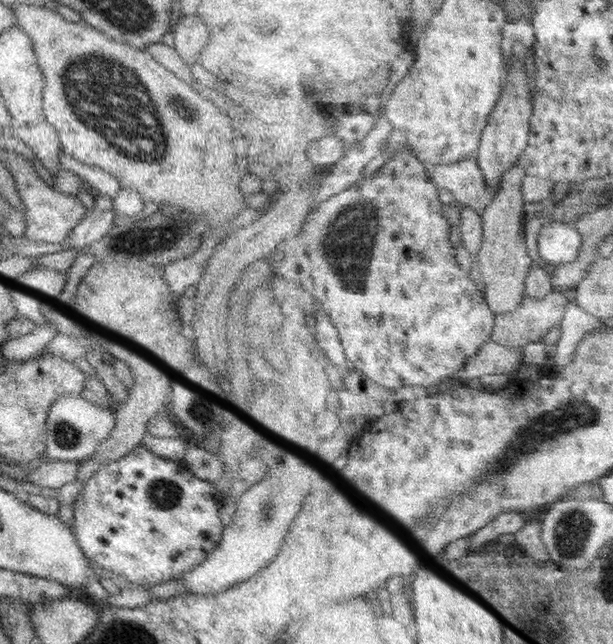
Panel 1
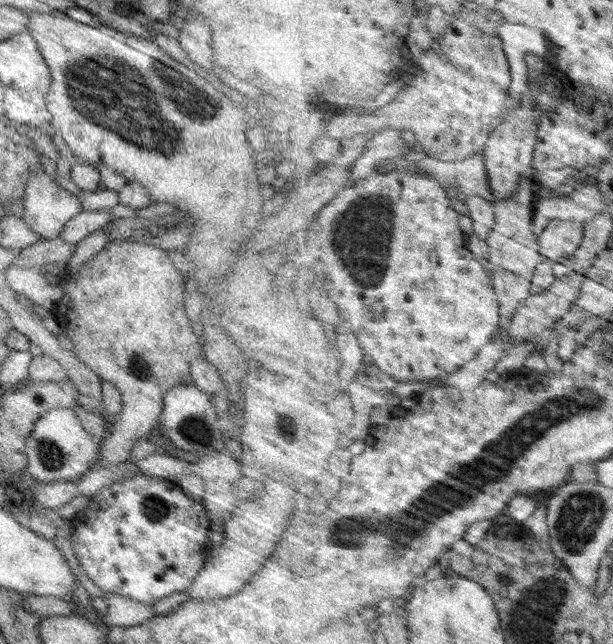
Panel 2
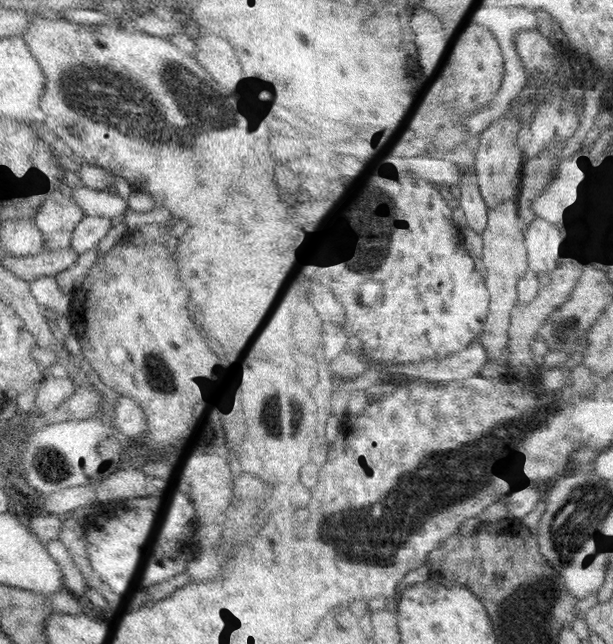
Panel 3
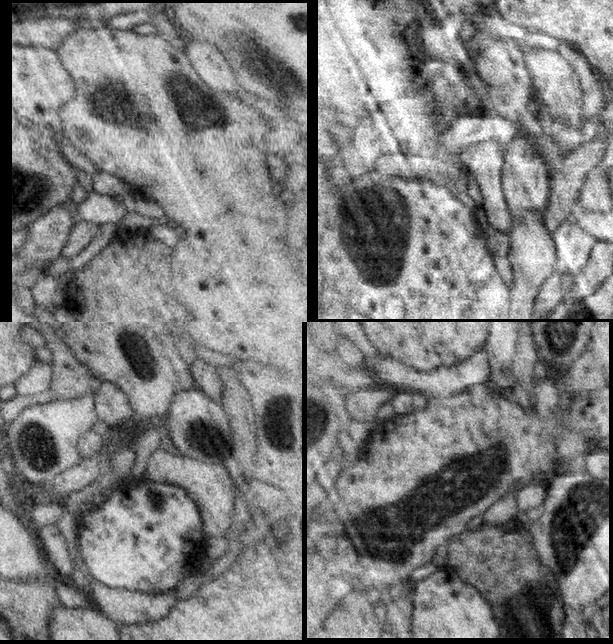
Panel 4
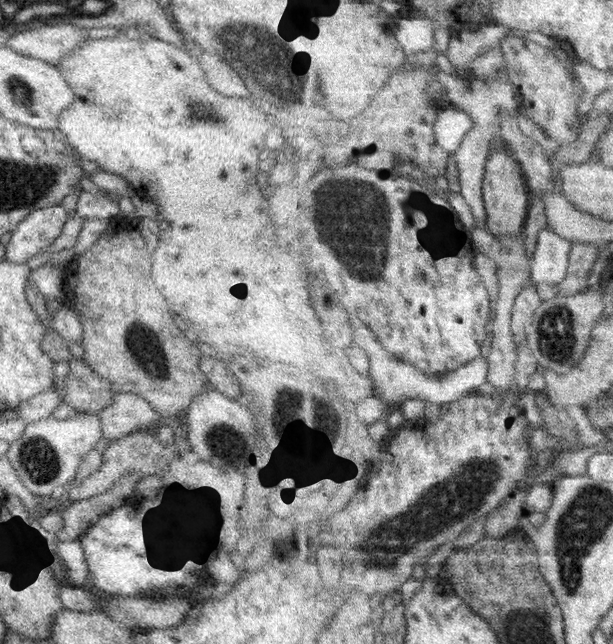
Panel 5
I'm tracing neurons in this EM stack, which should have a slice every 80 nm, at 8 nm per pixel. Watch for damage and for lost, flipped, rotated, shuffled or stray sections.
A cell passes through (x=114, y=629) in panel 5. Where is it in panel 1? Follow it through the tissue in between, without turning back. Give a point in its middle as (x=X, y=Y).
(x=61, y=624)

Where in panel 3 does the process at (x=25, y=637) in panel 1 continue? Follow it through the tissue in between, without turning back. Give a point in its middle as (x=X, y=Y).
(x=20, y=614)

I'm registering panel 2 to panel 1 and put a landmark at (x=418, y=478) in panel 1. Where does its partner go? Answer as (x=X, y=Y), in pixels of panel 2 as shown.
(x=432, y=463)

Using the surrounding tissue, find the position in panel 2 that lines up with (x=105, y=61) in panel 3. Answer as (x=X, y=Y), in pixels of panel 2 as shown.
(x=109, y=63)

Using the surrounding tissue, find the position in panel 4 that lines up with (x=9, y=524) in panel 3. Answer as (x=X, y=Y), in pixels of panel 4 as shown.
(x=5, y=517)

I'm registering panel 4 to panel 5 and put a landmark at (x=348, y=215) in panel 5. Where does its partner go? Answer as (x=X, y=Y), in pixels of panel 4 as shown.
(x=365, y=221)

